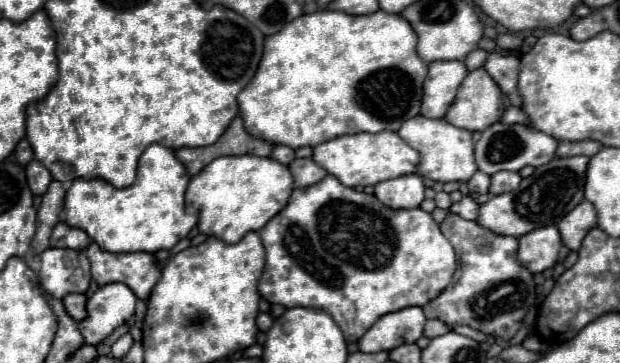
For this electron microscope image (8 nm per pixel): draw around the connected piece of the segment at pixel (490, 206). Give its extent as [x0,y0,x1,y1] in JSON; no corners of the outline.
[478,155,590,237]

